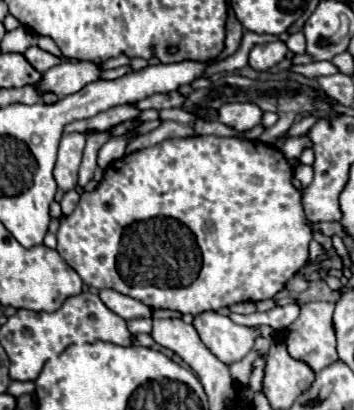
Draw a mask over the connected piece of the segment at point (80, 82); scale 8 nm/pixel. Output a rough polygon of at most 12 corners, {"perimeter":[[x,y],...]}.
{"perimeter":[[61,62],[43,74],[39,94],[63,98],[99,80],[93,62]]}

